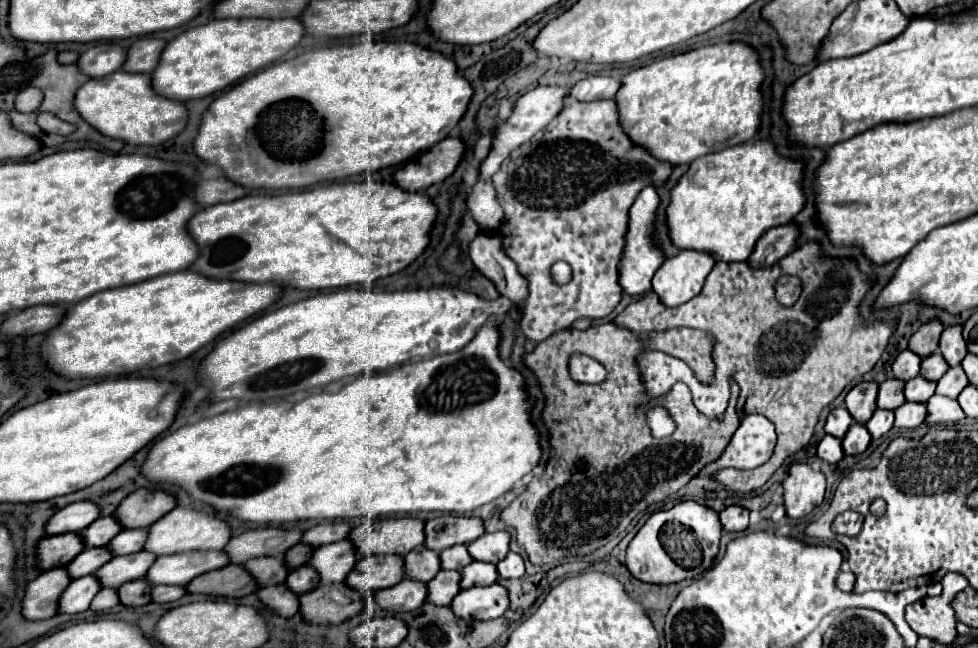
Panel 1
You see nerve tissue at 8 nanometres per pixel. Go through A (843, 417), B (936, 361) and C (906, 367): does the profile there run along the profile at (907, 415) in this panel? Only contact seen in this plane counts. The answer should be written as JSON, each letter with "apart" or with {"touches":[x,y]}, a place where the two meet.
{"A":"apart","B":"apart","C":"apart"}

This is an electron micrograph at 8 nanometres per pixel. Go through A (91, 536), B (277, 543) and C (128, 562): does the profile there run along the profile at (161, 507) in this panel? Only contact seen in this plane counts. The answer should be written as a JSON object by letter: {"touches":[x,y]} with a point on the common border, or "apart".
{"A":{"touches":[117,521]},"B":"apart","C":"apart"}

